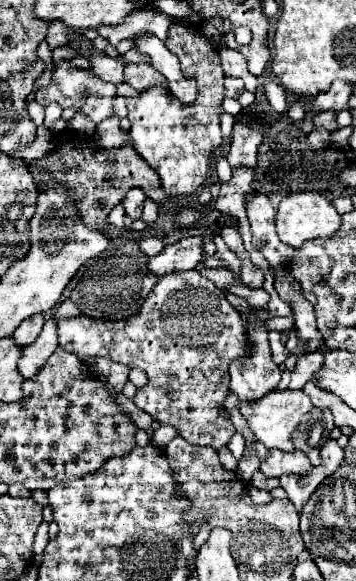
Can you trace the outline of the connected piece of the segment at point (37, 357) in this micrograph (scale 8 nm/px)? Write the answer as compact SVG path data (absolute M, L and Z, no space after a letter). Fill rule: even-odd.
M49 318L41 330L41 334L37 336L37 340L33 344L29 344L23 350L23 356L19 360L19 372L25 378L33 378L39 368L47 362L47 358L59 348L59 336L57 336L57 322L53 318Z

